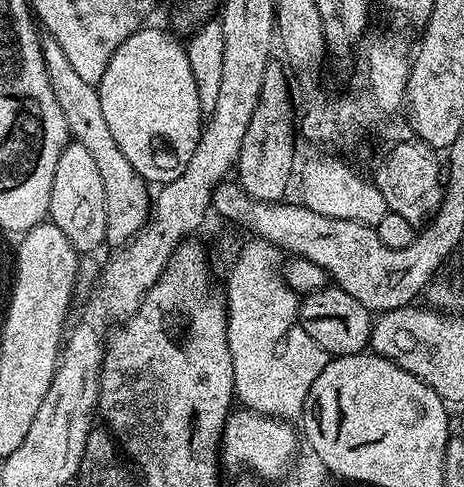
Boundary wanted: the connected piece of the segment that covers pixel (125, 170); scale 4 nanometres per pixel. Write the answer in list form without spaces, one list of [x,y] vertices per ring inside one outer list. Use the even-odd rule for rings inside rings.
[[[50,38],[42,41],[43,57],[45,58],[45,70],[49,74],[49,86],[53,86],[53,95],[57,98],[57,106],[61,106],[61,114],[65,114],[67,131],[73,137],[74,143],[85,146],[89,150],[89,155],[93,158],[94,164],[97,165],[97,171],[101,174],[101,182],[105,186],[105,210],[107,211],[107,244],[113,246],[122,246],[130,244],[140,230],[147,225],[147,221],[153,212],[153,196],[149,189],[148,181],[144,180],[137,170],[133,170],[133,162],[121,154],[121,146],[113,139],[113,133],[110,132],[109,126],[105,122],[105,114],[101,111],[101,98],[99,97],[98,87],[77,74],[73,70],[73,65],[69,63],[69,58],[65,55],[65,50],[57,46],[57,42]]]

